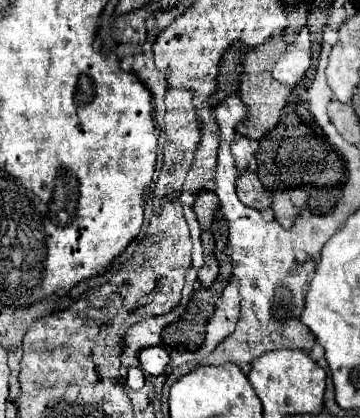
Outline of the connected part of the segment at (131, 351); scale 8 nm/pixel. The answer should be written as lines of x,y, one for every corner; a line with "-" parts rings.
186,296
182,300
178,310
172,310
166,316
146,318
146,320
134,324
128,330
126,340
124,340
124,350
122,350
122,356
120,356
122,364
138,366
138,354
146,346
162,346
162,334
164,334
162,326
170,326
170,322
178,322
178,318
182,318
182,310
186,310
186,302
190,302
190,296

